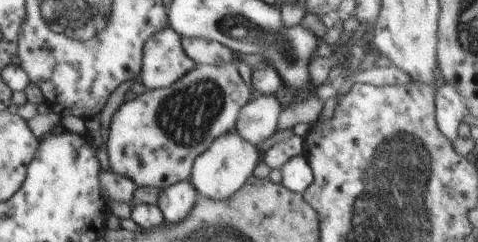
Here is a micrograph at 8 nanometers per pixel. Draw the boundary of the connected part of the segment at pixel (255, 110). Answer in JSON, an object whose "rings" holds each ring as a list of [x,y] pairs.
{"rings":[[[263,94],[262,97],[249,100],[237,116],[235,129],[244,140],[258,148],[262,141],[271,139],[275,133],[279,123],[279,113],[282,112],[283,107],[275,95]]]}

